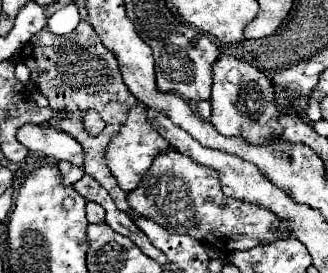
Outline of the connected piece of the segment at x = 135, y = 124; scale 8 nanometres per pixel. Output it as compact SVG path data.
M137 102L131 110L129 110L129 116L127 116L127 122L125 126L113 136L111 144L107 146L107 166L109 170L113 172L113 176L117 178L119 186L125 190L125 192L131 192L139 180L145 176L147 168L151 166L151 162L155 160L155 156L159 152L165 152L171 148L171 142L165 140L153 126L151 126L151 120L147 120L147 108L145 104Z

